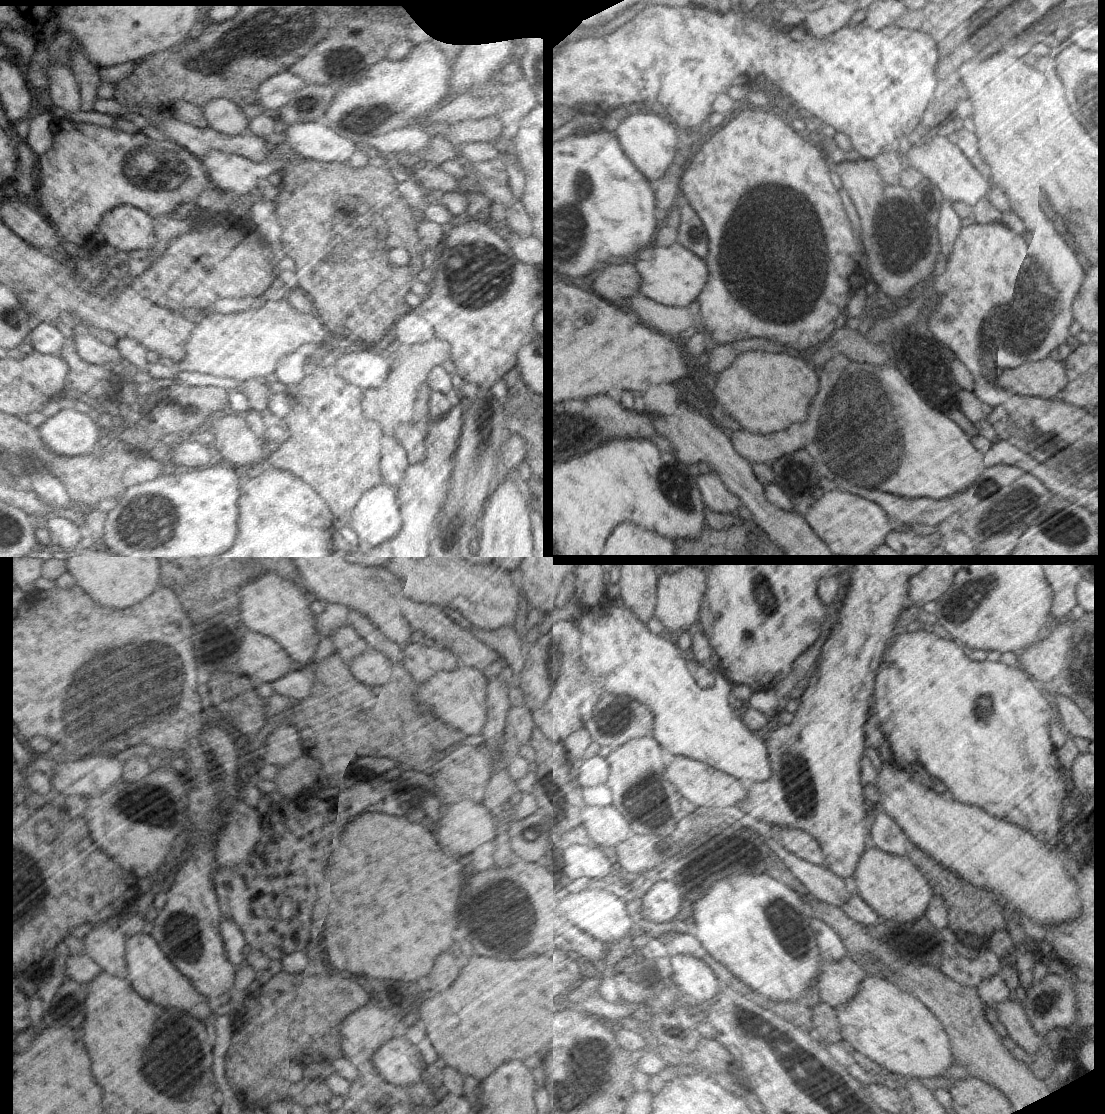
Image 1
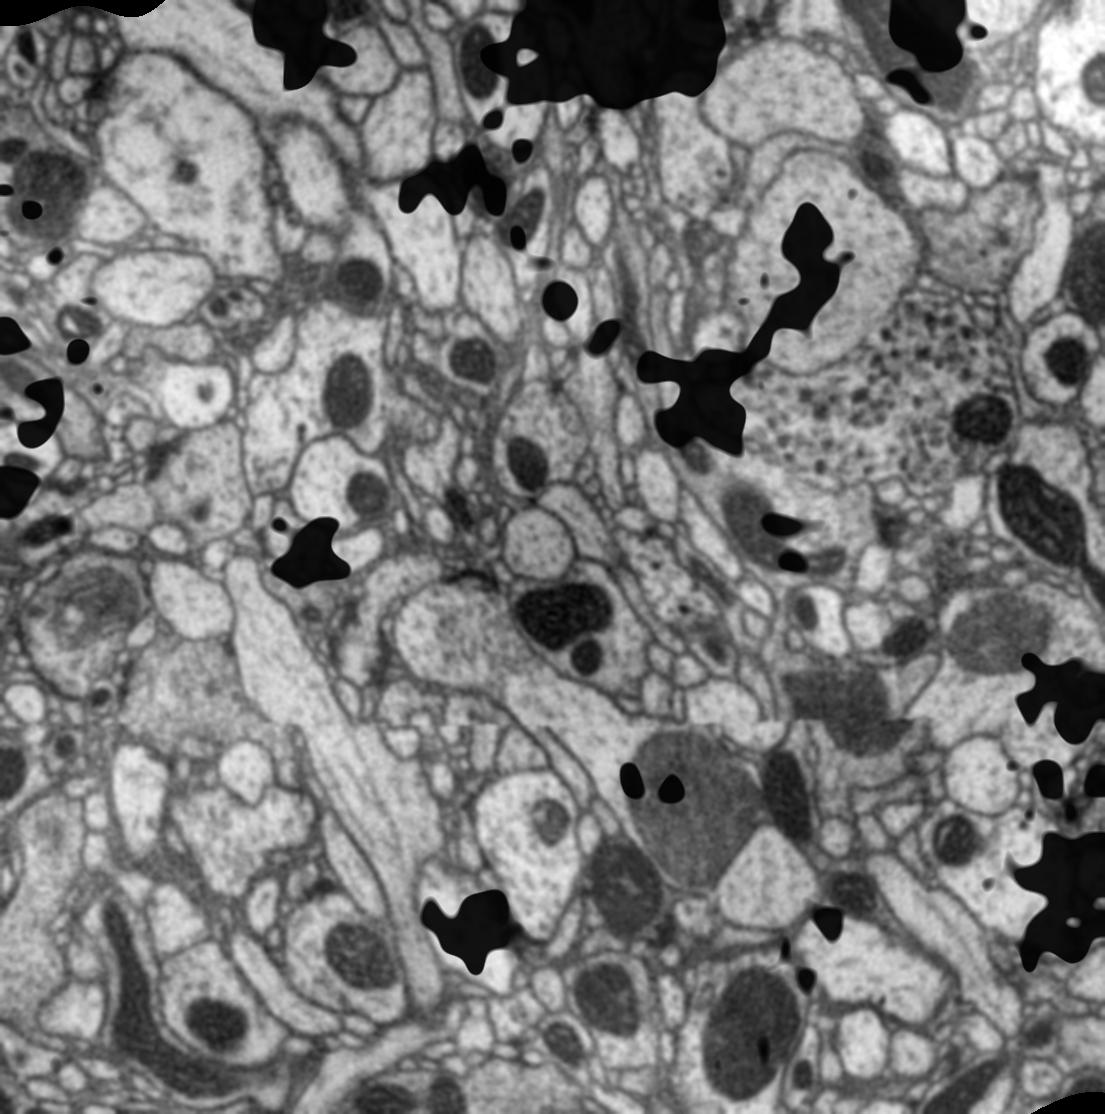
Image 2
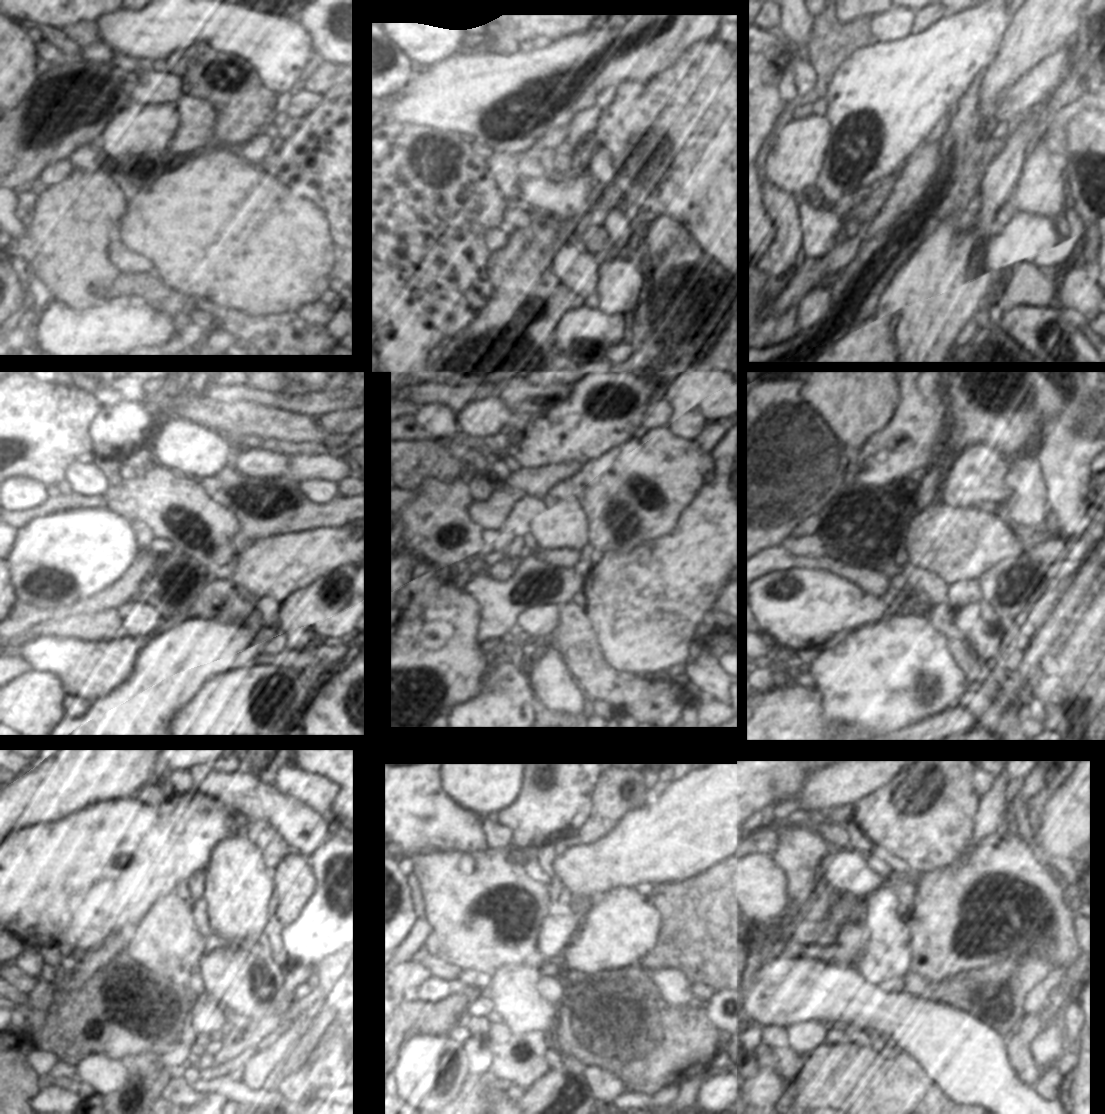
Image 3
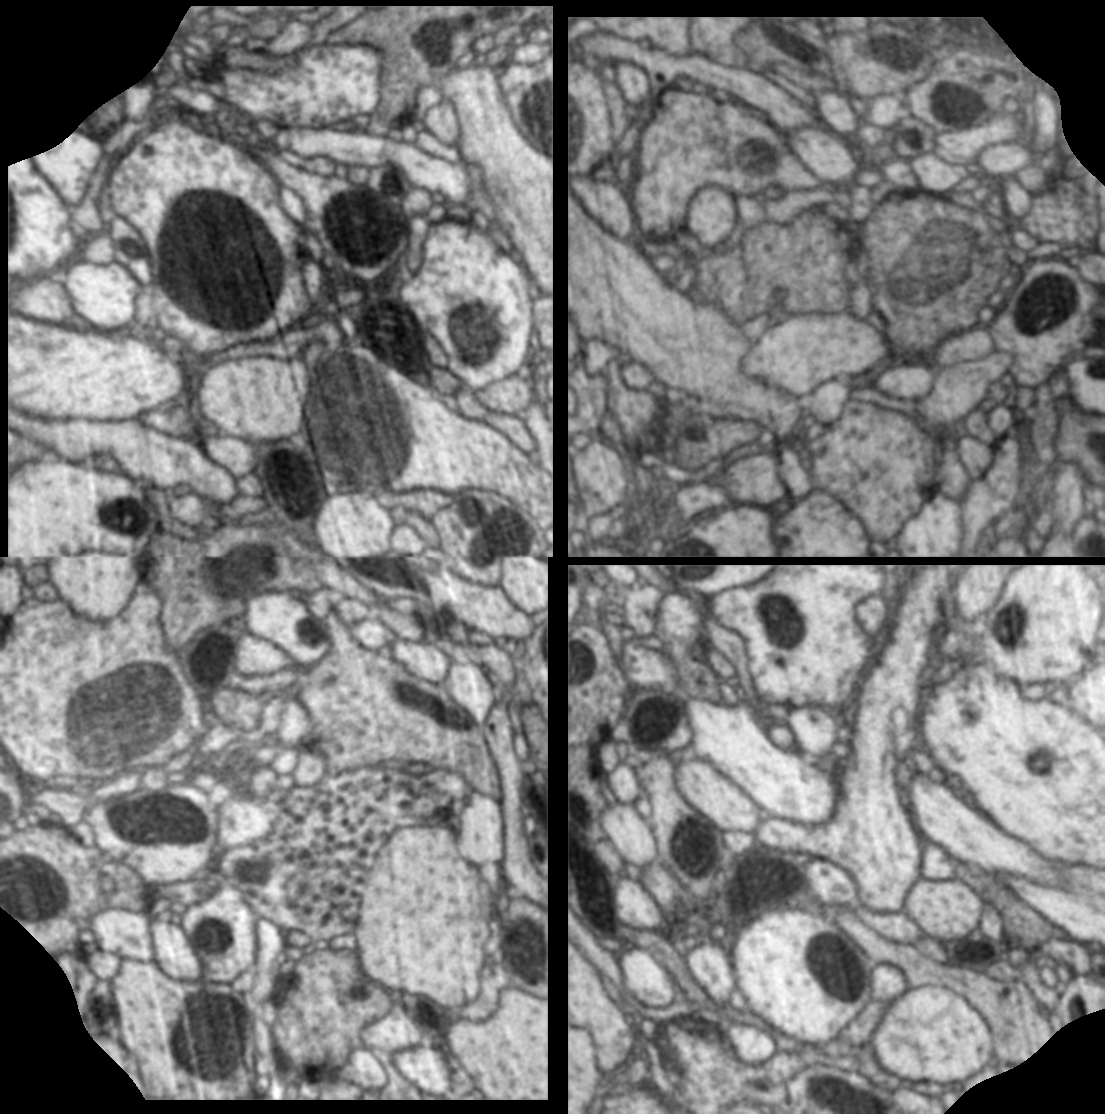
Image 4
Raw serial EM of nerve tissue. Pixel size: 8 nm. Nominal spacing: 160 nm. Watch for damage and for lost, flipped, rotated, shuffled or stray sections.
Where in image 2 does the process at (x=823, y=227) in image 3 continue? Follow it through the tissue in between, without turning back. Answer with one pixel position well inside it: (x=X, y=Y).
(x=897, y=818)

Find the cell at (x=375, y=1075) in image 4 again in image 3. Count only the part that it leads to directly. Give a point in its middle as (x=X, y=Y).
(x=158, y=87)

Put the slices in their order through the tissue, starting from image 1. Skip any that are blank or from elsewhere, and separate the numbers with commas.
1, 4, 2, 3

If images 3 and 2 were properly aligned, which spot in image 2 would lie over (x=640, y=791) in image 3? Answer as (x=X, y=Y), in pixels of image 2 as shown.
(x=310, y=632)

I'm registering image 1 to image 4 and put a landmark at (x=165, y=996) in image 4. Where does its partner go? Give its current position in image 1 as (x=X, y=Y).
(x=124, y=1005)

